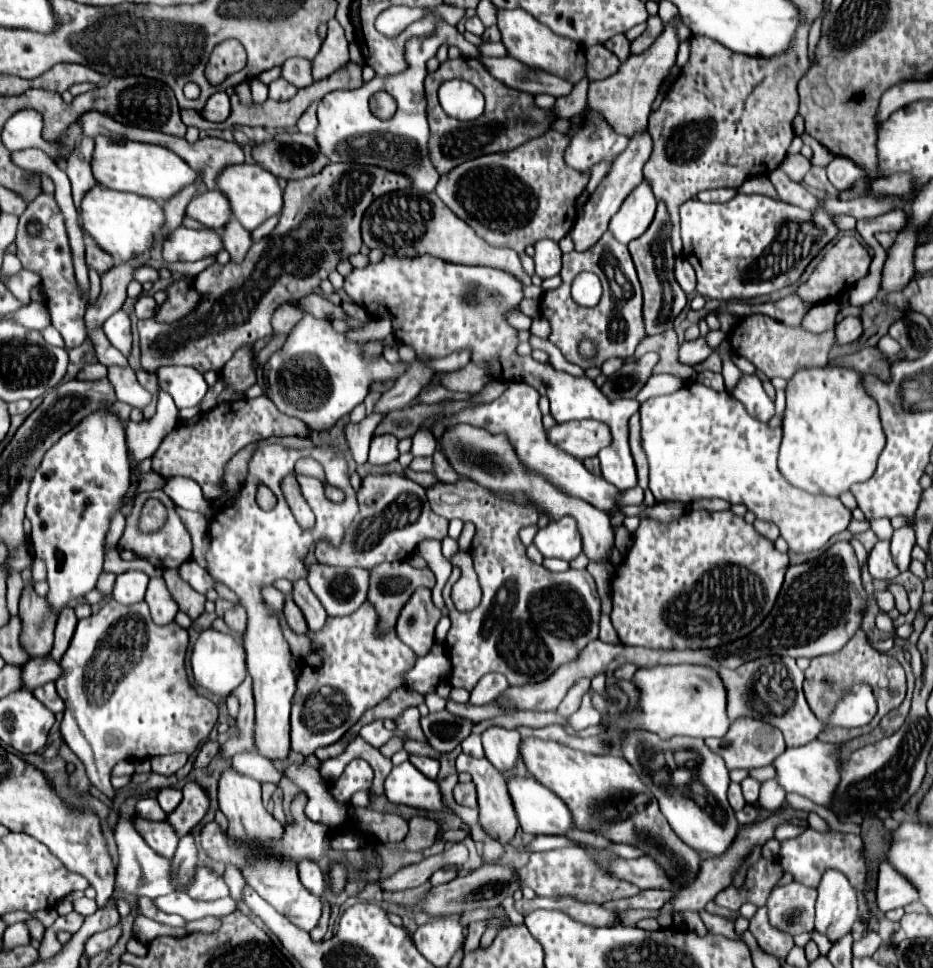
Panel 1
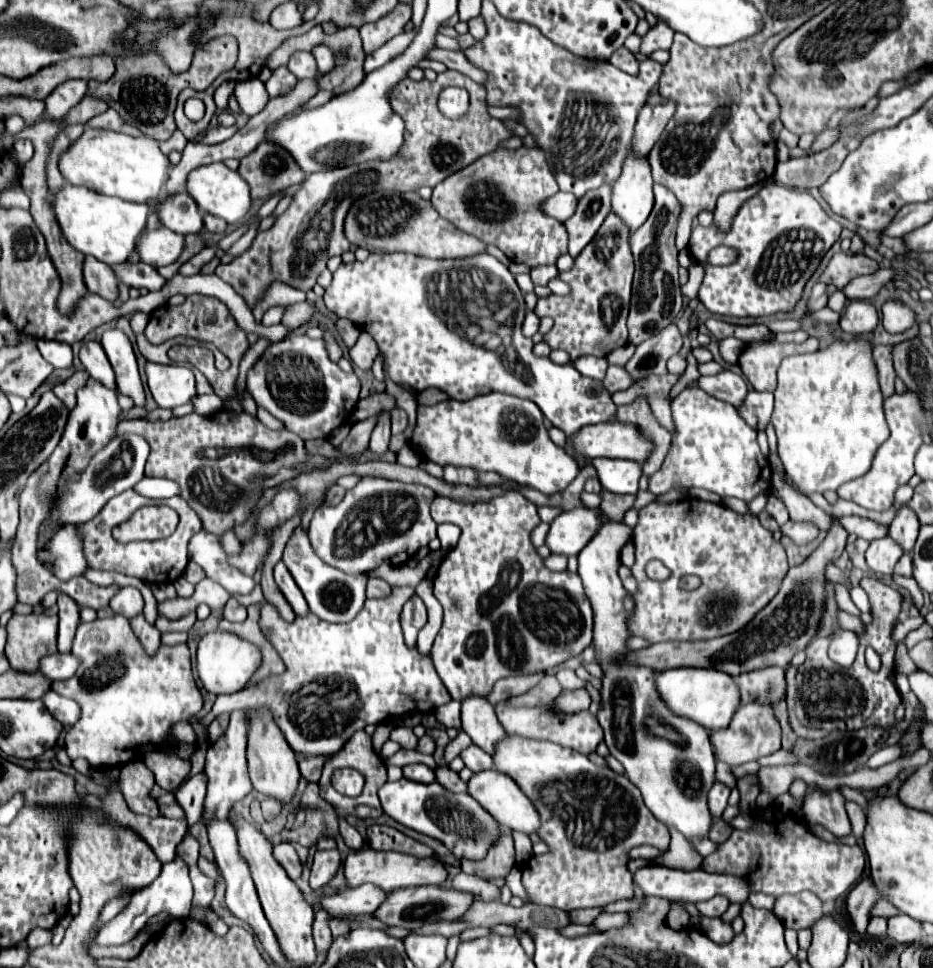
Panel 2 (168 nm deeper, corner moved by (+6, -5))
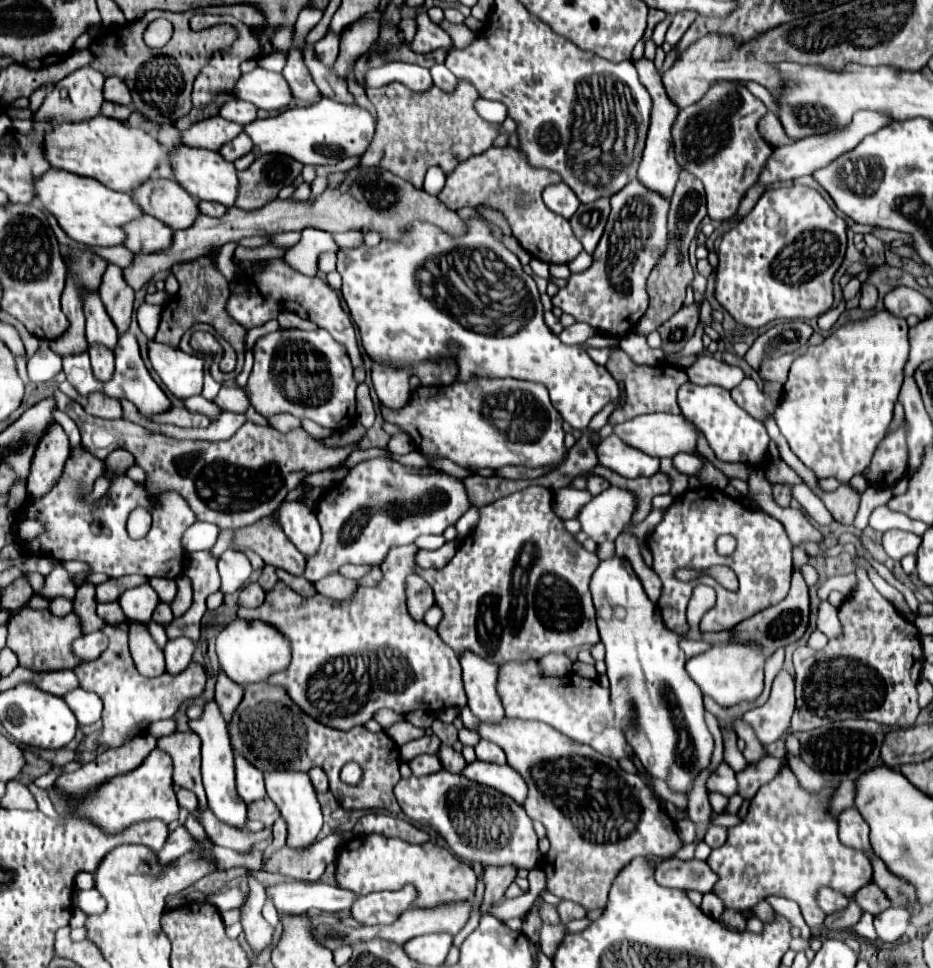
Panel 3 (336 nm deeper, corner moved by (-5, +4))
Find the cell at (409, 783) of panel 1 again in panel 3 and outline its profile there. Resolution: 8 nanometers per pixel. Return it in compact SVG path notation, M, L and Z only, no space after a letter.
M440 770L438 774L428 776L410 776L402 778L394 786L396 800L402 808L402 812L416 822L428 822L442 838L446 838L448 846L458 858L464 860L476 860L480 864L516 864L518 868L532 870L540 862L540 850L538 850L538 838L532 828L532 820L526 814L522 806L518 806L512 798L506 798L504 794L498 794L498 790L490 786L482 786L478 782L470 782L462 774L450 774L448 770Z

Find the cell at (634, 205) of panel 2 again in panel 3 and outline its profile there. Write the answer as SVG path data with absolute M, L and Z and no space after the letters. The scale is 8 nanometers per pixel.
M640 58L636 62L636 70L640 74L640 82L646 86L646 90L652 96L652 102L654 102L652 122L650 122L650 130L648 130L648 138L646 138L646 148L644 148L642 162L638 166L638 176L636 178L650 192L656 192L662 198L670 198L670 194L674 192L674 184L678 180L678 174L680 174L678 164L674 162L674 156L670 154L670 126L672 126L674 118L678 116L678 108L666 98L666 92L664 92L664 86L662 86L660 74L658 74L658 70L656 70L656 66L654 66L652 60Z

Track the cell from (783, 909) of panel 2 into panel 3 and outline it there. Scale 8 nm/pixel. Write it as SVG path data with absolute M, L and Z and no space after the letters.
M820 888L818 894L816 894L816 904L826 914L832 914L834 910L840 910L842 906L846 906L846 902L848 902L848 898L844 894L838 894L836 890L830 890L830 888Z

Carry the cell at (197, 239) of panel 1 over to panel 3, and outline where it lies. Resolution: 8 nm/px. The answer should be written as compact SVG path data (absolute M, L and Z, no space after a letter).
M146 216L138 218L138 222L130 222L130 226L126 226L126 236L126 248L130 248L136 254L152 254L170 248L174 230L162 220Z

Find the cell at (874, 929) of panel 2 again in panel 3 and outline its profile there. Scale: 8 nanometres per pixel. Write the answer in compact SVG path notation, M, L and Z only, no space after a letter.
M864 914L862 920L860 920L860 924L854 926L854 930L856 930L858 936L864 936L864 938L868 938L872 942L878 938L876 936L876 928L874 928L874 918L870 914Z

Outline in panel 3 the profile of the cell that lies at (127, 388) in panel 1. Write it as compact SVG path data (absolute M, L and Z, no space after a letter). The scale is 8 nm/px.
M86 294L84 312L86 312L86 340L88 340L88 344L90 346L102 344L102 346L114 350L116 342L118 342L118 330L112 324L110 316L106 314L98 294Z

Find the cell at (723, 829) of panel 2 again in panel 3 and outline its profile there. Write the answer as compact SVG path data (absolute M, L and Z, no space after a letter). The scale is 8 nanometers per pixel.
M710 826L706 836L704 836L704 840L712 848L718 848L718 846L722 846L726 842L726 836L728 836L728 828L724 828L724 826Z

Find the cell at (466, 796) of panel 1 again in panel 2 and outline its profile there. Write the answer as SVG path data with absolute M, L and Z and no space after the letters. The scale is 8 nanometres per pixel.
M447 765L445 767L437 767L435 775L437 775L437 781L443 787L447 787L449 791L467 791L467 785L465 785L465 781L461 781L459 773L451 771Z

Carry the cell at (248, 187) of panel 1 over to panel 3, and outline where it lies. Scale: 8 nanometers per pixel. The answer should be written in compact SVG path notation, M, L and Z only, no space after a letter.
M180 144L174 150L172 156L172 168L174 168L174 178L176 182L190 192L194 198L198 200L210 200L210 202L218 202L224 206L234 206L236 198L238 198L238 170L234 168L232 162L224 160L218 152L212 150L204 150L204 148L190 148L186 144Z

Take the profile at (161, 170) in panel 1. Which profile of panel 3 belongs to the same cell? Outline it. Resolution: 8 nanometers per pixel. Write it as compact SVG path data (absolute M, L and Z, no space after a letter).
M98 114L90 122L60 124L44 136L46 158L52 168L66 170L78 176L90 176L116 192L132 192L154 176L160 160L168 154L158 138L142 128L130 128Z

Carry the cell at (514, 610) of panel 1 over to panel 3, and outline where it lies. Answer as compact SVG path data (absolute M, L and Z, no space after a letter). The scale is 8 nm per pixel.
M528 486L488 506L480 508L480 520L474 532L464 538L456 556L442 570L416 568L434 590L436 604L444 610L444 618L436 632L456 656L466 650L496 664L538 660L550 652L568 652L576 646L594 646L600 642L596 628L596 610L590 594L590 578L598 566L598 558L586 552L564 530L562 520L552 510L552 492L544 486Z

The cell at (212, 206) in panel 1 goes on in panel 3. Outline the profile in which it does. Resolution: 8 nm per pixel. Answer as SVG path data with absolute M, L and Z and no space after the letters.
M150 178L150 182L134 190L132 196L148 216L166 222L172 230L188 228L200 216L198 200L178 186L176 180Z

